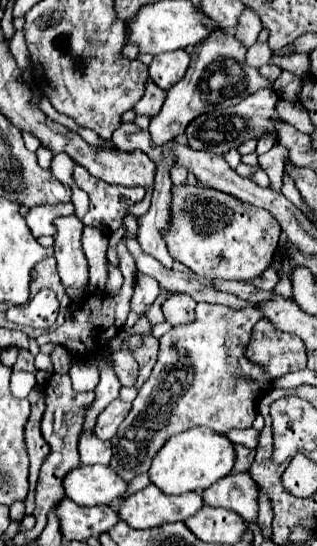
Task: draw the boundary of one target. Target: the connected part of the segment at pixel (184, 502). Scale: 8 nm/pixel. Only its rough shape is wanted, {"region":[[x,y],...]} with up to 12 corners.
{"region":[[147,485],[119,503],[133,529],[185,521],[203,507],[199,493],[165,497]]}

